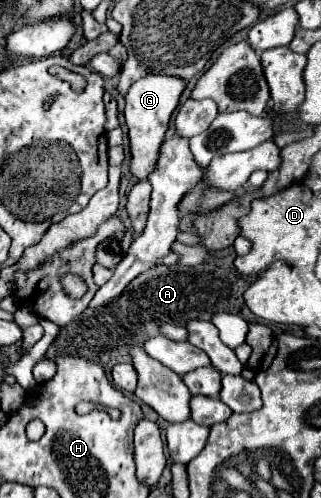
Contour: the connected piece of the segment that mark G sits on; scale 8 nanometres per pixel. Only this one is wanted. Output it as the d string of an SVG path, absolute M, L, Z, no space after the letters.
M145 76L141 80L137 80L127 96L125 96L125 124L129 130L129 148L131 148L131 176L137 180L147 180L147 176L155 170L155 164L159 160L159 152L161 152L161 142L165 138L167 132L167 124L169 118L173 114L173 110L179 104L179 96L185 88L185 80L175 78L175 76Z

